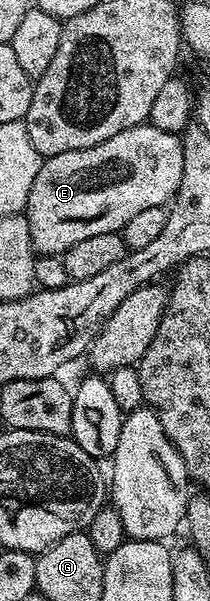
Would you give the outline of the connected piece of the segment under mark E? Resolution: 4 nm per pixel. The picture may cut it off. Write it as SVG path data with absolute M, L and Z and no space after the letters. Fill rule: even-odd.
M150 124L117 132L93 148L50 155L33 180L25 211L36 251L62 256L89 236L122 231L145 208L166 207L179 191L184 168L182 137Z

